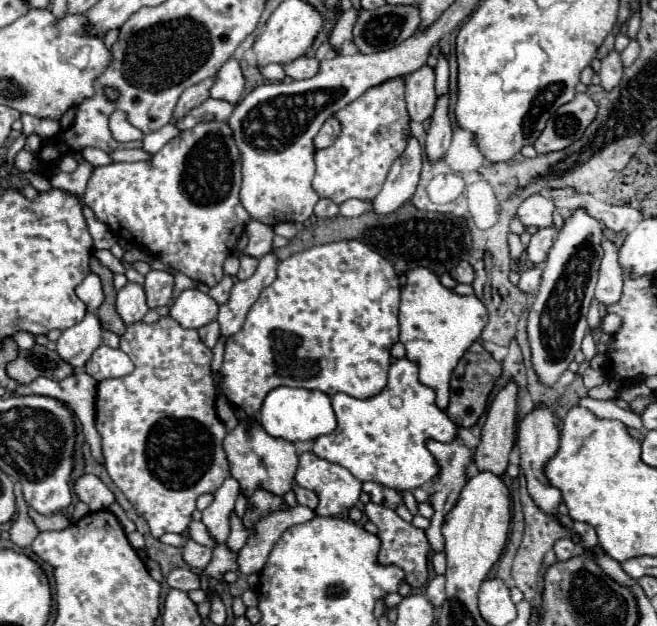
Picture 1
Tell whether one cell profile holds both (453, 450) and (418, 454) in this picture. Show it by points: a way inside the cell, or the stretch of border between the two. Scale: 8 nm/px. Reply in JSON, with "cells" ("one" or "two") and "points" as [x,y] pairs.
{"cells":"two","points":[[413,491],[432,482],[439,471],[438,462],[432,453],[428,451],[425,442],[428,439],[448,442],[458,434]]}

